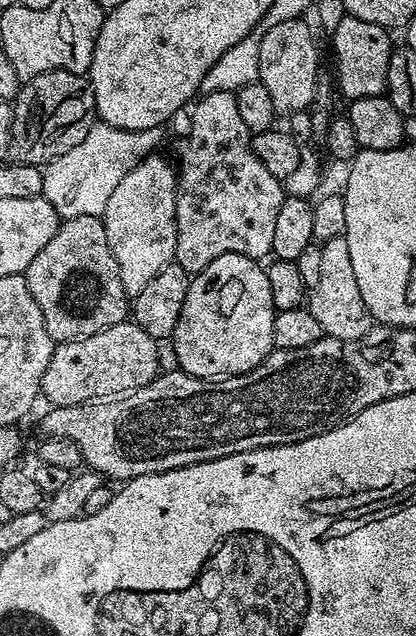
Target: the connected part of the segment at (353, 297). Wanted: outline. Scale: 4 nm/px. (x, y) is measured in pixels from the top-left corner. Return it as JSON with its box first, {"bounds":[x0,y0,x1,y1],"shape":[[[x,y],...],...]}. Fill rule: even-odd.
{"bounds":[306,236,374,340],"shape":[[[343,236],[330,238],[320,244],[322,263],[318,282],[307,293],[306,307],[326,336],[353,340],[362,338],[374,327],[370,310],[366,310],[366,302],[362,302],[362,294],[358,290],[358,278],[354,278],[354,265],[350,262],[350,246]]]}

